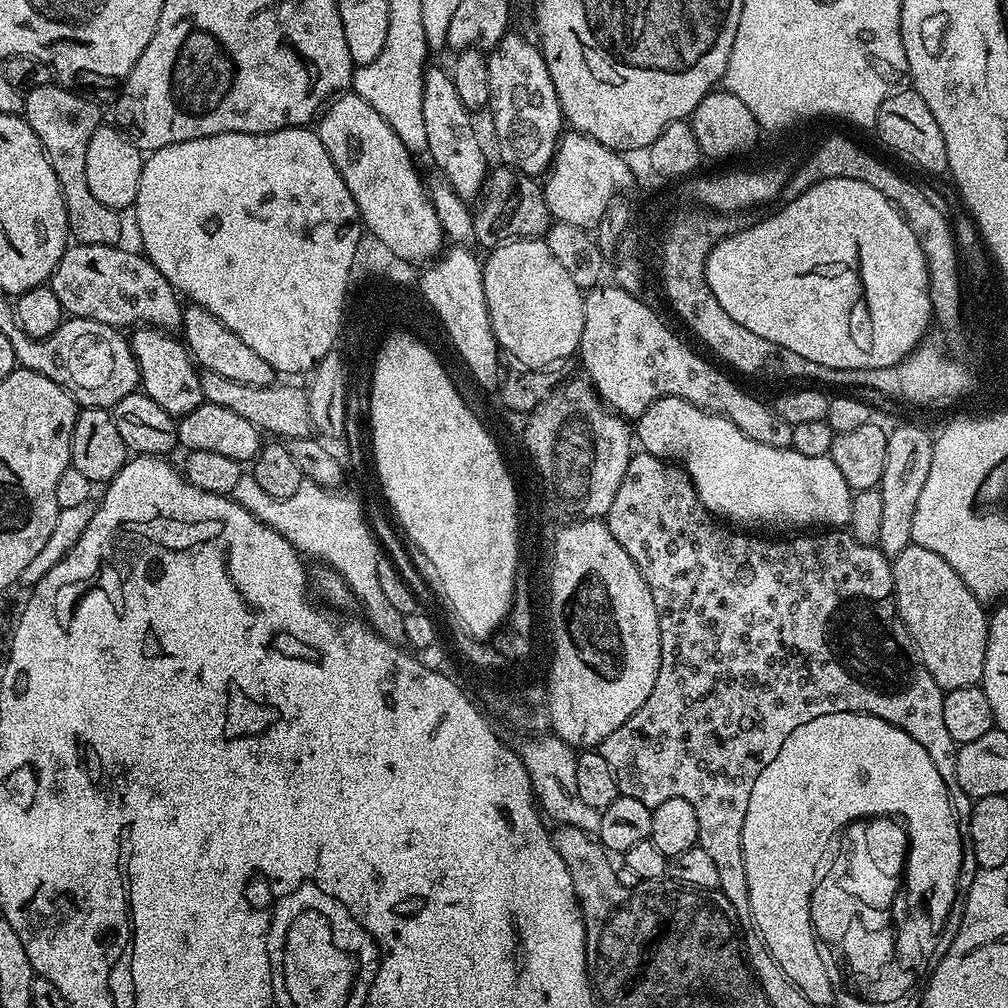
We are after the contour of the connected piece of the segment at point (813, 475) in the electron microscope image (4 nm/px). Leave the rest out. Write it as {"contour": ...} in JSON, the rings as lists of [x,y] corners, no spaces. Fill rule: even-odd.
{"contour":[[[677,396],[658,398],[652,403],[635,421],[634,436],[643,451],[652,456],[657,456],[660,460],[667,460],[683,468],[688,477],[692,479],[692,485],[700,499],[700,505],[712,513],[713,517],[719,518],[721,521],[729,522],[728,520],[733,520],[736,524],[761,524],[764,528],[792,528],[788,530],[808,530],[811,529],[808,528],[811,524],[820,524],[816,526],[844,526],[851,521],[854,489],[848,485],[846,478],[842,478],[842,470],[838,470],[838,466],[834,466],[831,455],[806,458],[806,454],[798,454],[793,448],[771,448],[762,442],[754,442],[754,438],[742,434],[742,430],[738,430],[738,426],[734,426],[734,422],[730,422],[724,416],[719,416],[717,412],[709,412],[707,408],[694,406]]]}

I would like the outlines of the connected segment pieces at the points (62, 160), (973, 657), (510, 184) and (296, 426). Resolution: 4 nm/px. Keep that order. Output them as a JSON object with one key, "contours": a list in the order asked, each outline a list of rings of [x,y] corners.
{"contours":[[[[53,82],[27,89],[24,92],[23,117],[40,140],[46,158],[58,178],[71,239],[77,244],[119,245],[121,213],[115,208],[102,206],[102,202],[94,198],[90,185],[86,183],[86,146],[90,146],[94,130],[101,127],[100,108],[94,101],[68,88],[59,88],[58,84]]],[[[910,543],[902,554],[894,557],[891,565],[896,613],[912,635],[916,653],[934,682],[945,692],[977,687],[983,681],[986,662],[989,613],[985,605],[950,570],[950,562],[942,562],[934,550]]],[[[507,166],[493,167],[474,208],[476,244],[491,250],[510,240],[534,240],[547,233],[550,217],[541,181]]],[[[200,372],[202,382],[202,394],[207,403],[214,406],[226,406],[226,410],[234,410],[234,414],[239,414],[246,418],[246,422],[253,424],[260,429],[261,433],[273,432],[273,437],[296,439],[307,436],[311,431],[309,422],[308,398],[303,387],[280,384],[273,382],[266,387],[250,386],[242,382],[234,382],[230,378],[222,378],[222,374],[217,372]]]]}

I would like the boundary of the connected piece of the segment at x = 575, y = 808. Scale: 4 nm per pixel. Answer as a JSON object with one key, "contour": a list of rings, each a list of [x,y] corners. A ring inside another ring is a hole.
{"contour":[[[544,734],[541,740],[528,740],[518,748],[520,761],[526,766],[526,774],[532,783],[532,791],[537,805],[549,821],[557,820],[557,825],[569,824],[589,834],[600,831],[601,809],[586,806],[578,798],[578,766],[576,765],[577,749],[565,740],[559,740],[555,734]]]}

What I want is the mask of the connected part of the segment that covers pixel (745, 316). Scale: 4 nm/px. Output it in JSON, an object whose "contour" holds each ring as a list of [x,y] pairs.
{"contour":[[[854,178],[820,179],[801,196],[793,196],[787,202],[789,204],[778,209],[773,216],[765,220],[757,219],[748,228],[713,244],[705,263],[705,276],[719,306],[726,310],[730,318],[750,330],[750,334],[758,334],[758,338],[766,338],[766,342],[794,350],[794,354],[802,354],[802,358],[810,358],[810,362],[818,362],[822,366],[838,370],[877,370],[879,367],[890,367],[902,362],[929,335],[933,323],[927,258],[906,218],[889,202],[886,194],[882,194],[882,190],[874,190],[874,186]]]}

